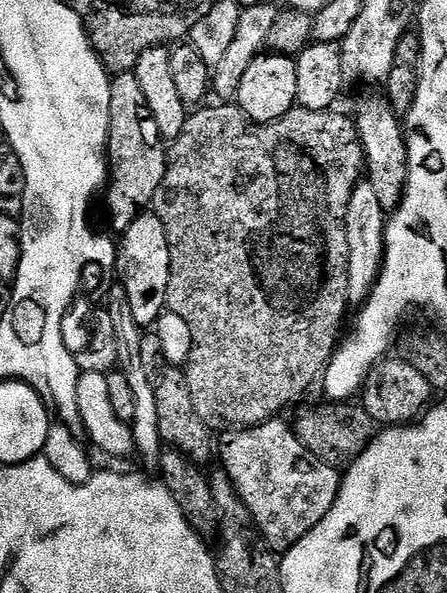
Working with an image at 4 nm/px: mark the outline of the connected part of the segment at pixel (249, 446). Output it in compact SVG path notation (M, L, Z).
M272 419L248 429L224 432L220 437L217 441L217 457L223 460L220 461L221 467L229 475L237 495L249 509L249 515L255 520L259 533L270 549L286 551L293 548L300 539L309 535L309 531L313 531L313 527L317 527L317 523L321 523L321 519L325 519L325 515L329 515L339 494L340 470L336 466L326 465L317 459L317 455L309 452L301 439L297 439L294 428L288 422L286 425L283 419Z

